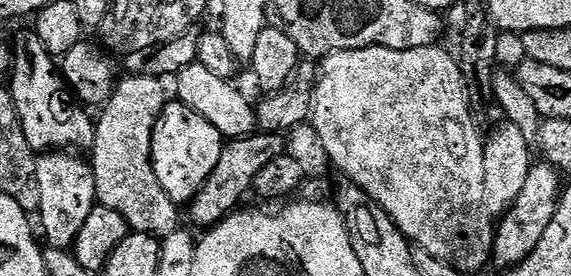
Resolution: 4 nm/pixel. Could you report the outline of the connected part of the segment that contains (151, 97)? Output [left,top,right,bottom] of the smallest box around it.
[90,74,181,237]

